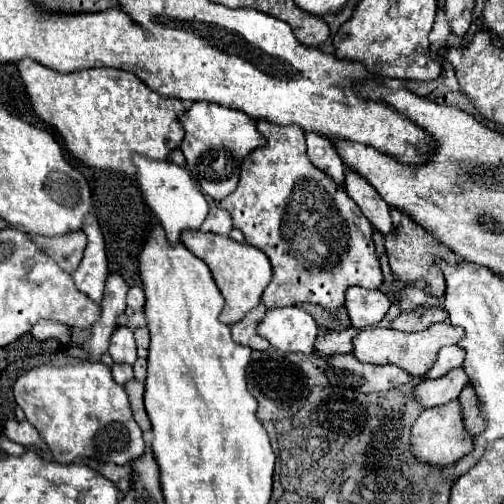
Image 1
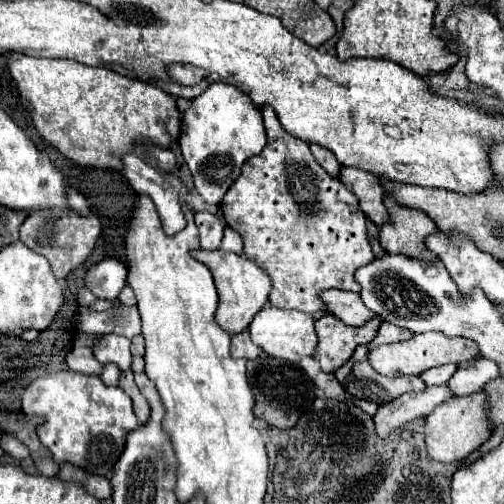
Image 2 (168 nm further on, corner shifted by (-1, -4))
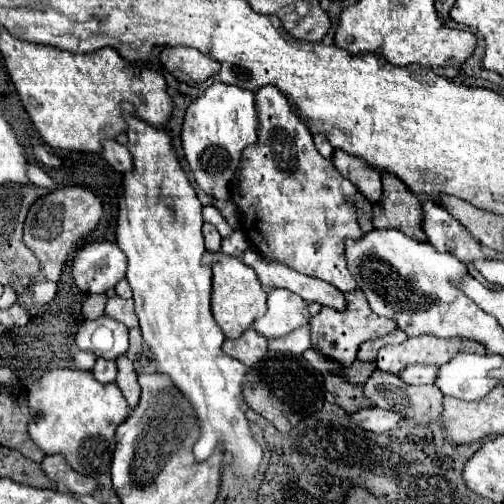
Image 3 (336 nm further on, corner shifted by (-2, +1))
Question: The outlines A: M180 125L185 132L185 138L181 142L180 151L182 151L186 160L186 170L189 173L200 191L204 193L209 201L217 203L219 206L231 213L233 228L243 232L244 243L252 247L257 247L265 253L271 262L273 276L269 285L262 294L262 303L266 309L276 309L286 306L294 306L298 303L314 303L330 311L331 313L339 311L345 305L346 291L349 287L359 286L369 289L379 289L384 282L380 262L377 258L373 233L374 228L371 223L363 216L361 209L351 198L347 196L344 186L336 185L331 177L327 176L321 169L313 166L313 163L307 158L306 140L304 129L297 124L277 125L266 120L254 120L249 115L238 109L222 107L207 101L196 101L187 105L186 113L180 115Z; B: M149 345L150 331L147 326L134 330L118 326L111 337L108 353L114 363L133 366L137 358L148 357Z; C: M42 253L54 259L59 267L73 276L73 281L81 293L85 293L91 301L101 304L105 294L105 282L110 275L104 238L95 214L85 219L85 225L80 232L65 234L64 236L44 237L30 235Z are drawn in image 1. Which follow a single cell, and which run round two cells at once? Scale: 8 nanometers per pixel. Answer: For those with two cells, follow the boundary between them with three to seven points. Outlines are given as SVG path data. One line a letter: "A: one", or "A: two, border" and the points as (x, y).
A: two, border (257, 120), (256, 129), (265, 143), (255, 148), (242, 161), (236, 186), (217, 203)
B: two, border (134, 330), (133, 336), (138, 357)
C: two, border (83, 230), (87, 244), (84, 248), (83, 256), (72, 274)

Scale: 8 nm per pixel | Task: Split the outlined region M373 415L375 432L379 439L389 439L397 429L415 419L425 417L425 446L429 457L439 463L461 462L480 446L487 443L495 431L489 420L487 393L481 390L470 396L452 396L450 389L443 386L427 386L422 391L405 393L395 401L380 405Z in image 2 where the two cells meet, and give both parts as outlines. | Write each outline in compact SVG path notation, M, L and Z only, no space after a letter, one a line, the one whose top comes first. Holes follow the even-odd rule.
M427 386L422 391L405 393L395 401L380 405L373 415L375 432L379 439L389 439L397 429L415 419L427 417L438 405L452 397L452 392L443 386Z
M481 390L470 396L449 397L425 417L425 446L429 457L439 463L461 462L487 443L495 431L489 420L487 393Z

